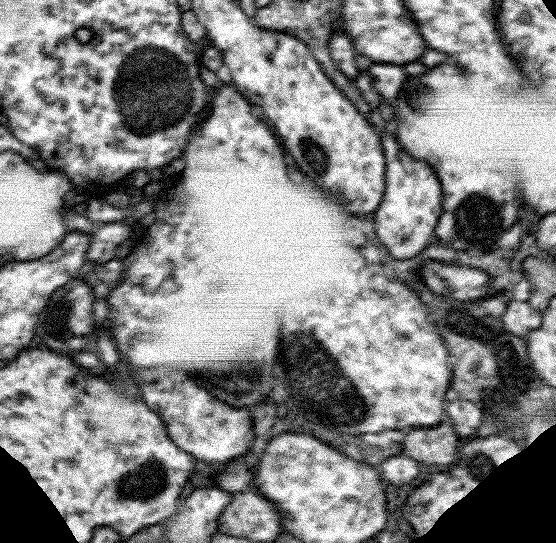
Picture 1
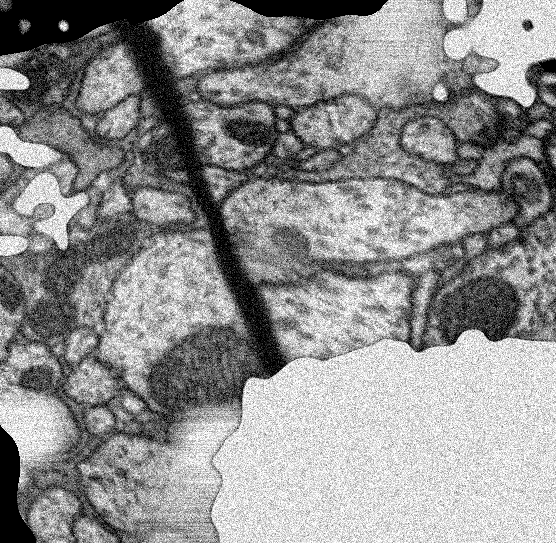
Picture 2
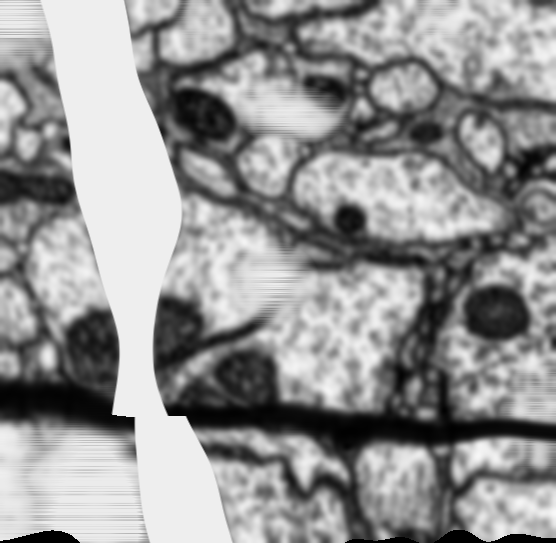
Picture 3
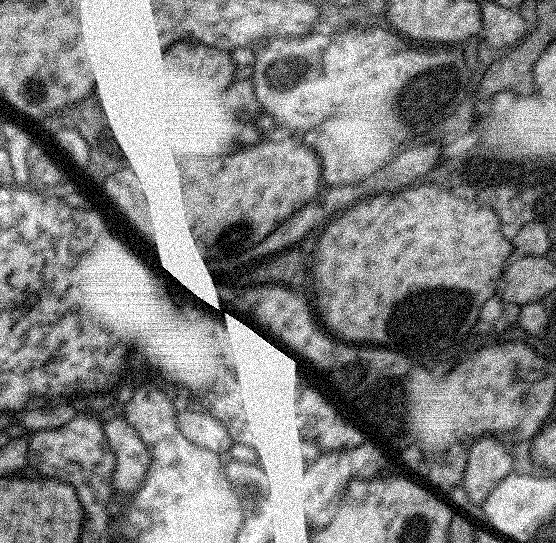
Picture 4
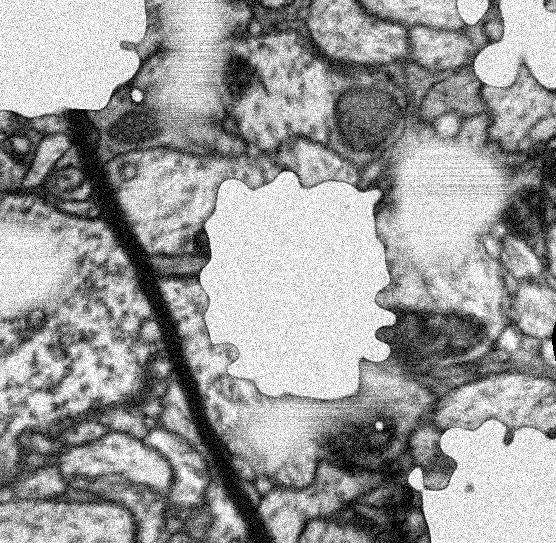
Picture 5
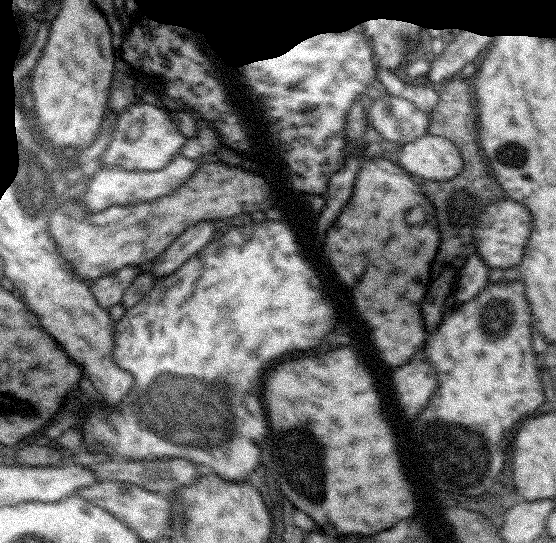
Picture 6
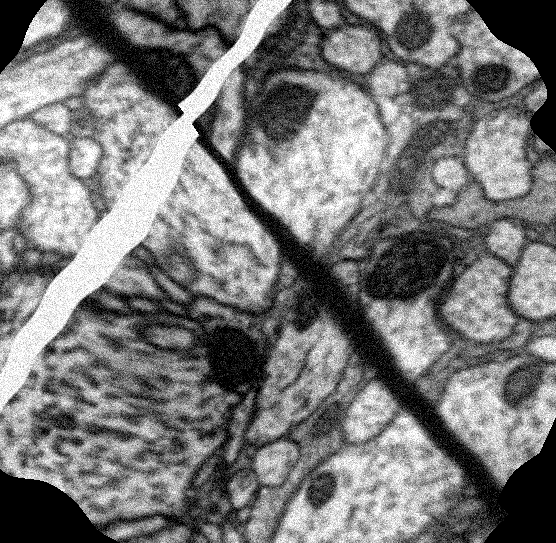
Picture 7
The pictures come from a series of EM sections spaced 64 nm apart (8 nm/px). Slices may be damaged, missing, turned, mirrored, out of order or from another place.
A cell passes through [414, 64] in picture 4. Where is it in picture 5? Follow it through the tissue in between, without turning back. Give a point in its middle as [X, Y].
[289, 81]

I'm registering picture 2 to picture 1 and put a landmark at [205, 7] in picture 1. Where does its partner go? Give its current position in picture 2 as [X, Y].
[501, 214]

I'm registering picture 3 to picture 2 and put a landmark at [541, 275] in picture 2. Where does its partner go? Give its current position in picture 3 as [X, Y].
[552, 289]

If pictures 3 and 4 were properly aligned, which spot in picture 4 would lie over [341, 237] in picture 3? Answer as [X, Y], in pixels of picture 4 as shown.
[244, 251]

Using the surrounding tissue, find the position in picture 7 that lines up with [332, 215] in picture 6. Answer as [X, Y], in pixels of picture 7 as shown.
[260, 381]

